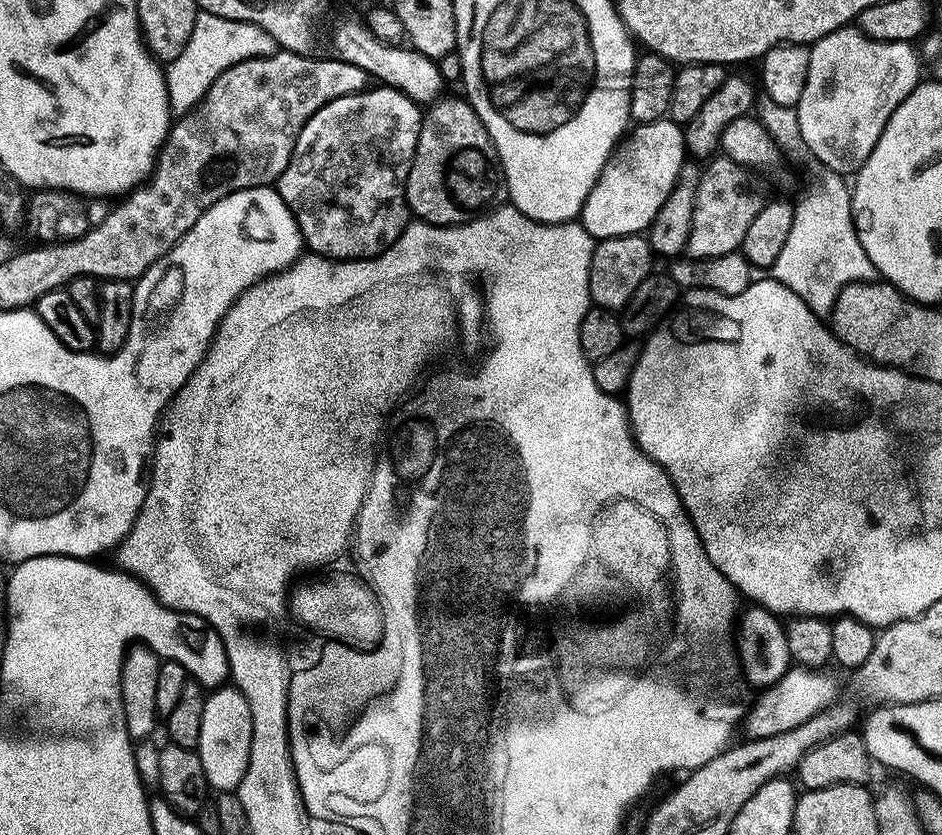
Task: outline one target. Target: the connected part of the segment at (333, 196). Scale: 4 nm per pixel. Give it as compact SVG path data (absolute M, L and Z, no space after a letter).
M372 87L339 96L319 108L306 126L302 126L290 162L286 162L286 170L282 170L274 185L296 219L303 247L328 260L373 260L381 256L410 223L406 178L416 153L422 108L397 88Z

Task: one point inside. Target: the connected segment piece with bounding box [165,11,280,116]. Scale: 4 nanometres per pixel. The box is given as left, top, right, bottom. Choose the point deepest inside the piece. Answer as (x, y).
(215, 44)

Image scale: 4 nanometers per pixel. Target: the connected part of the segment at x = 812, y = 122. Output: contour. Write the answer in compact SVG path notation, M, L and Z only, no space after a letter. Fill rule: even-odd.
M856 26L834 30L811 45L806 90L795 110L802 139L818 161L847 178L859 172L878 146L890 114L921 83L921 57L912 47L902 40L872 40Z

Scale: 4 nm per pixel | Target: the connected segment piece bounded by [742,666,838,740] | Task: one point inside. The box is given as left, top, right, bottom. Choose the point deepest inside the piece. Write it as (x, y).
(801, 693)

